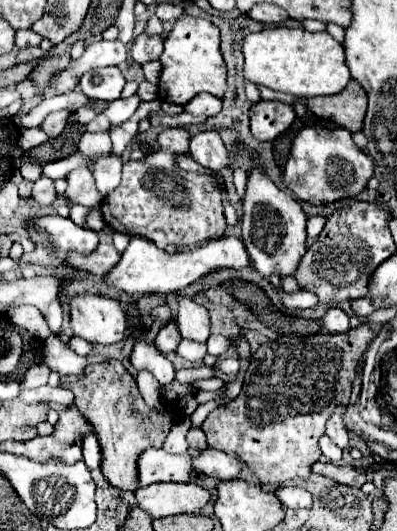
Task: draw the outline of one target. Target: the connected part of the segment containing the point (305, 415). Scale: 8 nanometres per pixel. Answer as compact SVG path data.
M363 323L341 335L321 329L319 333L307 337L291 335L289 343L263 343L251 355L239 397L225 407L215 409L203 421L201 429L207 435L207 445L241 459L241 463L245 463L259 477L261 485L283 485L291 479L309 479L311 465L321 459L319 439L325 435L325 423L337 405L349 403L351 383L357 375L357 367L379 331L379 323Z

